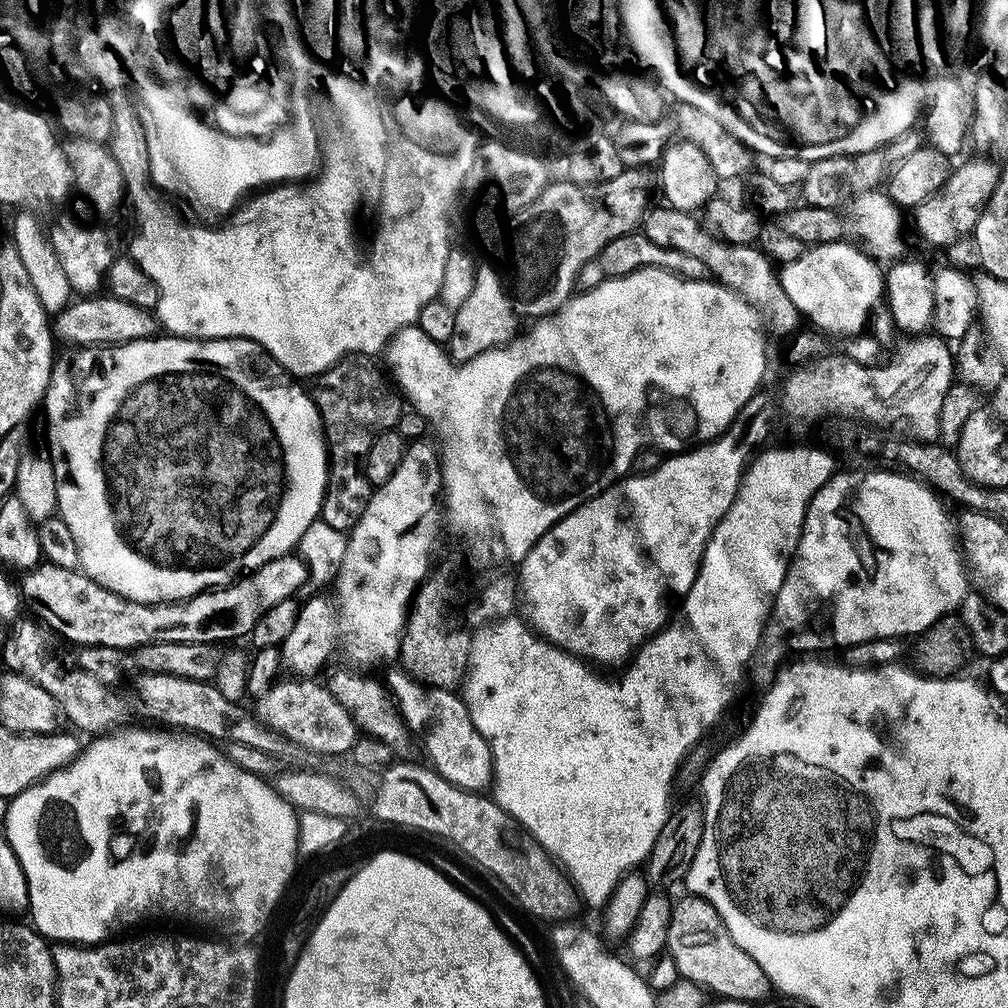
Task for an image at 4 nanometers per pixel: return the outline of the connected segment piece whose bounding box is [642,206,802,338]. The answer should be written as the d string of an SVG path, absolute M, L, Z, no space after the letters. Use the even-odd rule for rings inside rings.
M671 206L663 207L657 212L656 209L651 211L645 217L642 225L643 236L650 238L650 242L658 242L658 246L682 250L682 254L691 254L692 257L699 258L706 265L708 275L713 281L729 288L760 311L760 317L773 337L792 338L801 331L801 314L790 300L790 294L786 294L782 286L777 265L768 259L765 252L751 244L726 242L717 236L699 215Z

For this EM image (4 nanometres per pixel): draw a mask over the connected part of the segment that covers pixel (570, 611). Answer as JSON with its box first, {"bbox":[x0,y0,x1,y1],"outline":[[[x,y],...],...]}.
{"bbox":[518,390,778,670],"outline":[[[764,390],[757,392],[753,400],[742,410],[739,421],[711,444],[673,455],[671,458],[665,459],[664,465],[653,472],[629,475],[619,484],[612,485],[601,496],[595,496],[592,500],[586,501],[577,512],[572,512],[562,522],[555,524],[536,543],[534,550],[530,550],[530,554],[518,568],[518,572],[520,572],[520,576],[518,575],[518,600],[522,605],[522,612],[524,608],[525,614],[523,613],[523,615],[526,617],[527,623],[537,636],[549,640],[551,644],[566,650],[572,656],[587,660],[593,666],[605,664],[608,667],[605,669],[612,670],[615,664],[627,665],[653,636],[657,636],[662,629],[668,627],[670,613],[673,611],[672,599],[675,596],[683,598],[690,594],[700,573],[700,568],[704,565],[704,555],[714,530],[720,525],[722,518],[726,518],[726,514],[732,509],[736,499],[740,497],[740,485],[744,482],[744,473],[748,471],[757,453],[767,445],[764,443],[772,436],[772,427],[776,424],[776,412],[778,416],[778,400],[777,397],[775,400],[766,393],[767,391]]]}

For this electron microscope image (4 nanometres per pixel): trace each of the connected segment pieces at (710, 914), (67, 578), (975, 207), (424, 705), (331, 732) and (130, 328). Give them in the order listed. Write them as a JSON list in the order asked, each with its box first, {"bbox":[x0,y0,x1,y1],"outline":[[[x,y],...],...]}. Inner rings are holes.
[{"bbox":[666,894,773,1006],"outline":[[[684,894],[672,906],[668,947],[666,952],[674,958],[681,980],[689,980],[721,1000],[738,1000],[749,1006],[756,1006],[759,1000],[773,995],[770,978],[738,942],[726,930],[726,922],[714,910],[709,900],[703,900],[691,894]]]},{"bbox":[22,562,128,650],"outline":[[[47,562],[39,568],[32,569],[22,580],[22,596],[32,603],[36,616],[45,620],[60,636],[65,636],[75,646],[86,648],[119,648],[128,650],[128,600],[110,590],[106,590],[98,582],[94,582],[83,571],[71,572]]]},{"bbox":[915,160,1004,248],"outline":[[[974,160],[961,169],[955,169],[944,190],[915,209],[916,228],[926,243],[933,244],[936,248],[952,248],[959,240],[964,240],[967,236],[969,239],[975,233],[982,214],[1000,185],[1004,168],[999,161],[996,162]]]},{"bbox":[386,670,494,794],"outline":[[[397,670],[386,679],[386,687],[392,694],[408,731],[424,747],[424,756],[431,769],[446,782],[466,792],[484,794],[494,784],[494,761],[489,740],[478,730],[470,710],[456,692],[428,688],[412,679],[407,672]]]},{"bbox":[255,678,358,757],"outline":[[[312,678],[281,679],[266,695],[259,697],[255,715],[261,724],[294,742],[305,753],[347,757],[358,739],[356,723],[332,691],[323,683],[316,683],[320,682]]]},{"bbox":[54,294,158,350],"outline":[[[110,294],[104,295],[77,299],[69,303],[67,311],[55,317],[54,335],[61,345],[73,344],[76,350],[95,350],[157,339],[158,320],[149,309],[130,306],[130,302],[122,302]]]}]

